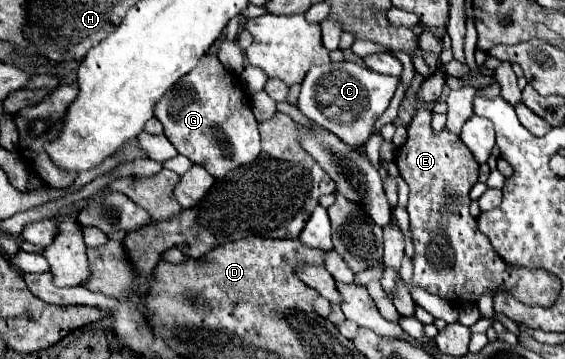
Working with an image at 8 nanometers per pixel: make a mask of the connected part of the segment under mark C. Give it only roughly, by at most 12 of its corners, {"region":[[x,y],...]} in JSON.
{"region":[[313,65],[297,107],[361,147],[399,77]]}

